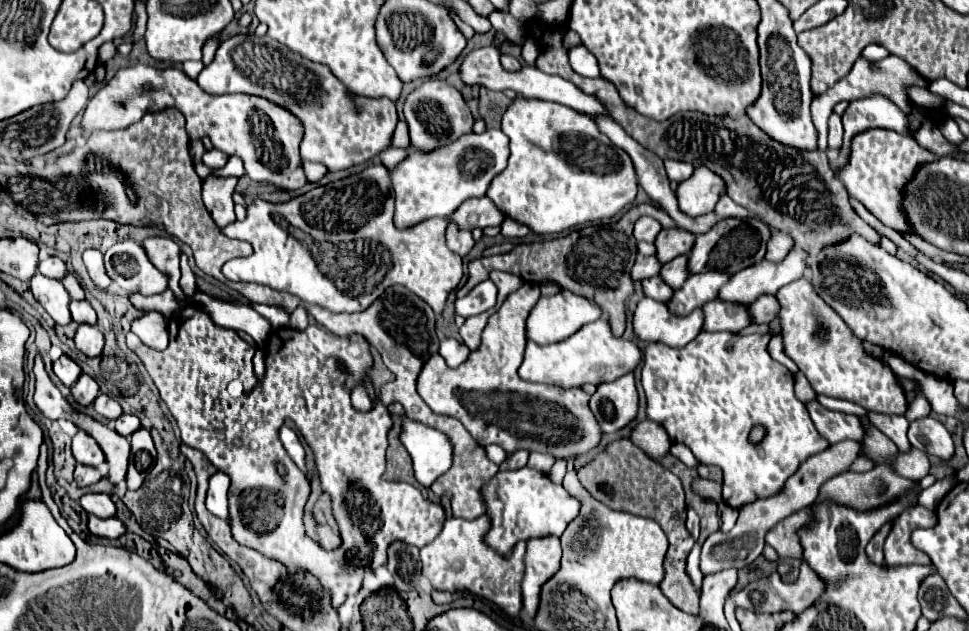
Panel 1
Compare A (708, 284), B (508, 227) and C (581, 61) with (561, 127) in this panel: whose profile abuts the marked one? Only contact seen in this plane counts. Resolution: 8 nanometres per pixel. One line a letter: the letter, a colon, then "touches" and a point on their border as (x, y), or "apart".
A: apart
B: touches (521, 222)
C: apart

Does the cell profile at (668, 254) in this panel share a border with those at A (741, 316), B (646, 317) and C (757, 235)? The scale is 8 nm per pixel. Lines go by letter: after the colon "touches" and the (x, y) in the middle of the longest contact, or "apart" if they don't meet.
A: apart
B: apart
C: touches (693, 244)

